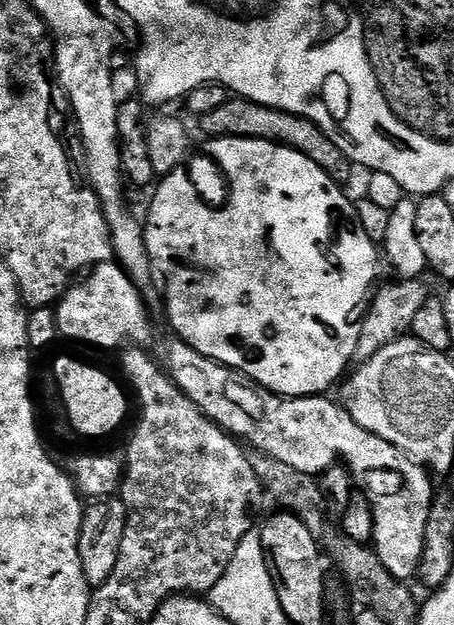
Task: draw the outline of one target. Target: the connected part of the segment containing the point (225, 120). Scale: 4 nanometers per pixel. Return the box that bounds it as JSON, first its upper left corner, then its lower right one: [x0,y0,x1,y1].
[198,105,346,174]

